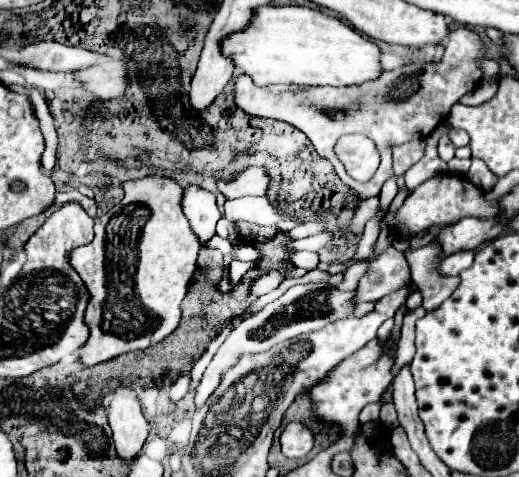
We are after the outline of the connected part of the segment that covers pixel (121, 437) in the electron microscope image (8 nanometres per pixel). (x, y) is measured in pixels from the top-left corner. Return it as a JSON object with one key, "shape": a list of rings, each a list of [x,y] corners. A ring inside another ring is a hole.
{"shape":[[[117,387],[109,405],[109,427],[117,455],[121,459],[133,459],[149,433],[149,423],[141,413],[141,405],[133,387]]]}

